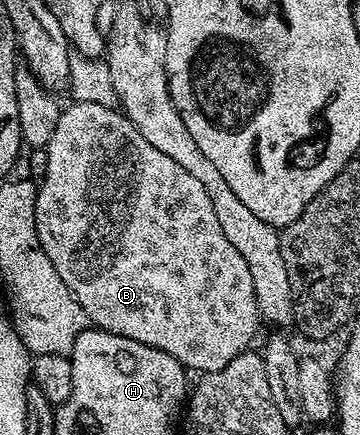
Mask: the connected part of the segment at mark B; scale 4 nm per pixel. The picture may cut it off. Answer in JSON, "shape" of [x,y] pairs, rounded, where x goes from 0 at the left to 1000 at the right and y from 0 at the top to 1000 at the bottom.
{"shape":[[[211,230],[189,237],[167,255],[158,271],[158,294],[147,299],[147,317],[136,317],[131,370],[125,372],[125,409],[106,416],[97,446],[97,517],[108,570],[147,602],[147,621],[169,630],[169,648],[192,657],[197,674],[214,685],[225,713],[236,713],[244,738],[283,763],[311,763],[347,777],[369,777],[369,786],[392,786],[403,795],[425,795],[436,805],[458,805],[458,814],[481,814],[492,832],[542,860],[600,855],[647,823],[700,798],[697,779],[725,747],[725,729],[714,713],[714,685],[703,676],[703,639],[692,632],[692,611],[681,611],[681,593],[669,579],[625,547],[614,517],[603,513],[603,490],[592,485],[592,464],[581,464],[581,446],[569,446],[569,428],[536,409],[536,400],[514,400],[481,363],[447,354],[428,336],[414,336],[392,308],[342,264],[331,248],[267,244],[258,234]]]}

